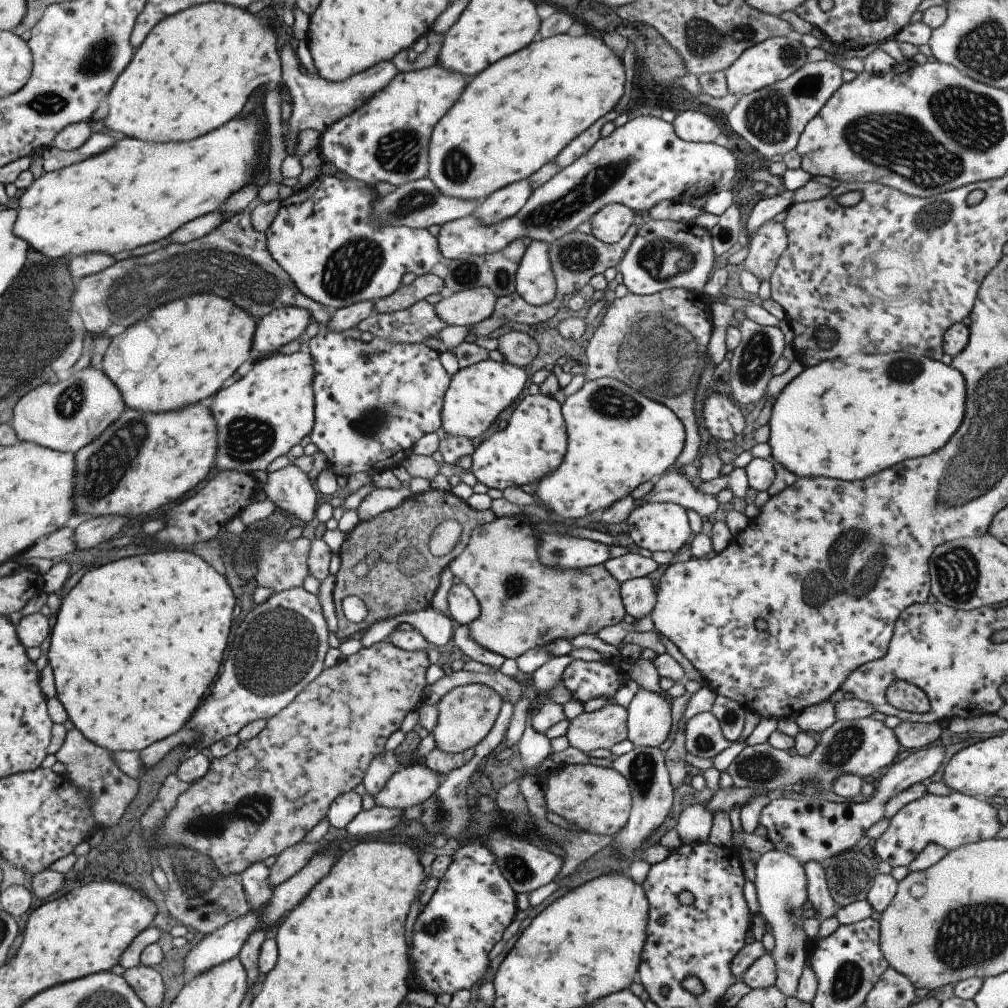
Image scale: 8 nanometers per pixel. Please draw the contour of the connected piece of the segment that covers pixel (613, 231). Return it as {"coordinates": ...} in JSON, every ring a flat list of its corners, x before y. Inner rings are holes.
{"coordinates":[[618,203,601,208,590,220,591,235,603,243,618,242,633,222,633,212]]}

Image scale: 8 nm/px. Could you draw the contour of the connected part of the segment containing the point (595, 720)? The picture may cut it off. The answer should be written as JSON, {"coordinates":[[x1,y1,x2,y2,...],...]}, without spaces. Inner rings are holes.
{"coordinates":[[614,702,569,721,565,735,569,747,587,755,597,749,611,749,626,739,626,710]]}

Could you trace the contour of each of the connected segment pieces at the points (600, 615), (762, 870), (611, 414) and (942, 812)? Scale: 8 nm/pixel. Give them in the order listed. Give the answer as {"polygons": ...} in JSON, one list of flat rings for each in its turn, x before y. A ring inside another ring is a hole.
{"polygons":[[[524,514,495,518,492,522,473,528,463,552,446,567,454,578,471,590,477,600,480,614,465,625,468,638,492,654,503,659,517,659,522,653,555,641,571,640,581,634,595,635,601,628,621,623,624,612,620,600,620,584,602,565,587,569,557,571,544,568,536,558,539,532]],[[773,848,761,854,755,862,752,882,755,885,755,893,757,893,757,903,759,903,758,914,762,917,764,924,769,927,770,934,775,939,775,947,769,952,775,968,774,986,784,997,793,997,806,961,806,936,802,930,803,904,808,900,804,866,791,855]],[[608,377,586,381,579,390,566,397,560,405,566,431,563,459,551,473,546,473,535,483,533,493,535,505,553,511,561,518,577,520,593,515,596,510,606,510,615,501,630,496,639,484,666,473,684,448,684,427,675,414,663,404,630,390,620,381]],[[926,793,922,798,903,806,889,819,889,827,874,840,872,850,880,861,884,861,892,868,907,867,928,843,940,845,949,851,994,838,1001,828,996,811,997,807,994,804,982,798,960,793,948,796,933,796]]]}

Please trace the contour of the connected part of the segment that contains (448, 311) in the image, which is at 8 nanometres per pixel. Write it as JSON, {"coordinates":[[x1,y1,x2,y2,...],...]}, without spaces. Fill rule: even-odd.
{"coordinates":[[472,287,453,293,433,306,443,323,469,327,489,318,495,302,496,297,487,288]]}

